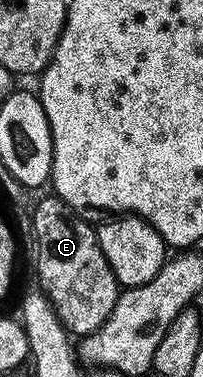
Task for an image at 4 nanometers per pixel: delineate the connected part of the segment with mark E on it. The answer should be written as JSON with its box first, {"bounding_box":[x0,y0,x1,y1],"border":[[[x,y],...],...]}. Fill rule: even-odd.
{"bounding_box":[31,195,121,339],"border":[[[54,195],[41,198],[31,213],[31,229],[35,232],[35,273],[39,276],[38,288],[47,296],[68,333],[79,339],[97,331],[101,323],[109,319],[121,292],[120,283],[113,275],[113,267],[109,267],[105,251],[101,251],[96,226],[91,226],[87,221],[90,220],[86,216],[76,213],[60,197]]]}

